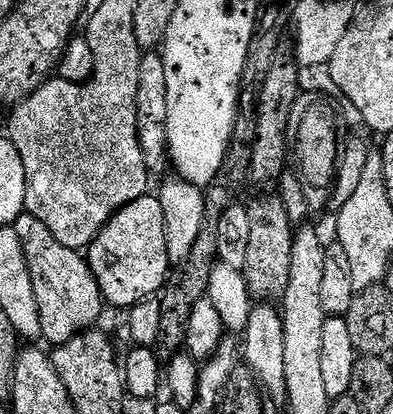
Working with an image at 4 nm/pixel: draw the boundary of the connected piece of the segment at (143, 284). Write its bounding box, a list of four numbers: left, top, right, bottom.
[87,194,171,309]

